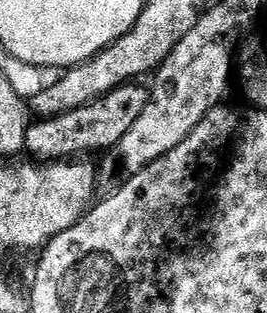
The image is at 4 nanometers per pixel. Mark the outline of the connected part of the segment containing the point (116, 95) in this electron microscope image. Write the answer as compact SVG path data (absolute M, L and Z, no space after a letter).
M143 84L119 86L103 98L90 102L61 116L32 121L25 136L25 150L36 163L66 162L79 160L84 156L95 156L98 150L114 151L120 140L133 128L133 123L141 112L145 112L145 104L151 99L150 89Z

